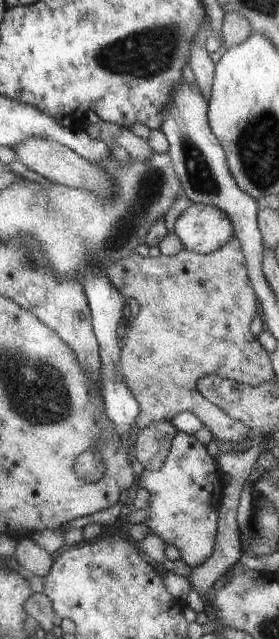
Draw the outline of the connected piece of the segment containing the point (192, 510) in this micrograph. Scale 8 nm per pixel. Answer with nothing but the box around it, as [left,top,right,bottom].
[139,431,226,568]

